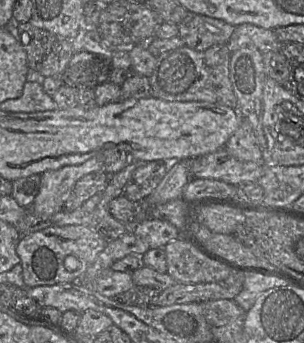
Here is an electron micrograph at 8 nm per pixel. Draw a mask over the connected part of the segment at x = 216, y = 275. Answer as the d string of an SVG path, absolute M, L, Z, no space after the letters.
M180 237L164 247L167 273L181 284L215 283L224 281L231 270L209 258L195 244Z

